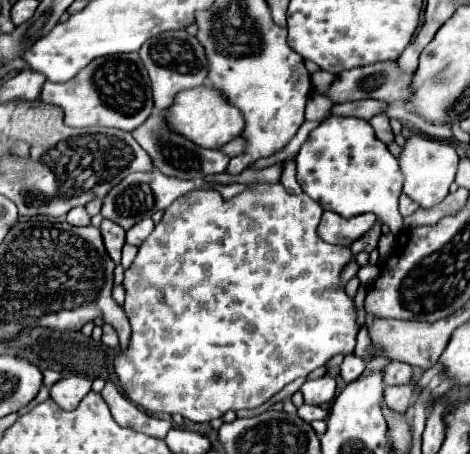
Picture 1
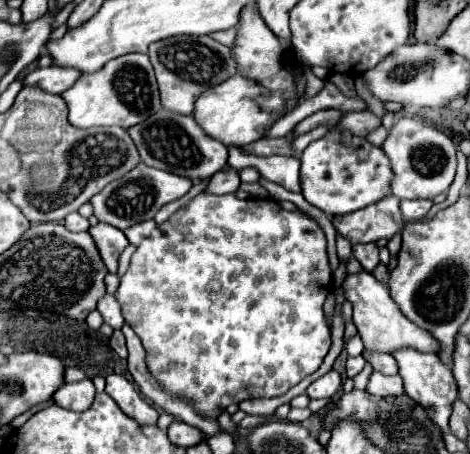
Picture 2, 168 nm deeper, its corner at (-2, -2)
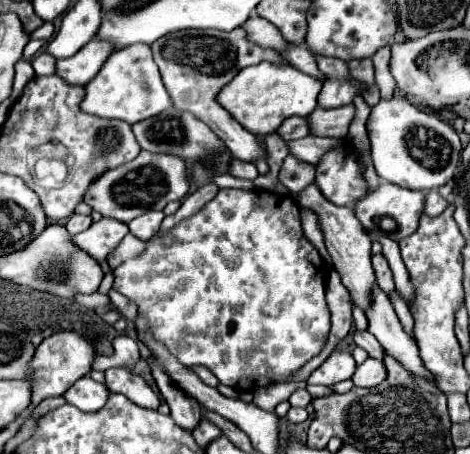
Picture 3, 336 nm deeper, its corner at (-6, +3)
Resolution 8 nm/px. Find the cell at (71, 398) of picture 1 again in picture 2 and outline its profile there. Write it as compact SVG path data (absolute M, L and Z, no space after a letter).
M81 380L75 384L63 384L55 394L53 400L57 406L73 410L73 412L85 412L95 398L95 386L91 380Z

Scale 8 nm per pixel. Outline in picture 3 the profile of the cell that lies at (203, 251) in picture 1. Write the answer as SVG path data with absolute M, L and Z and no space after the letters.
M219 189L217 197L211 199L201 211L195 215L181 219L171 231L159 231L155 233L143 251L143 255L137 255L135 259L129 259L127 263L119 265L115 271L115 285L113 289L131 299L139 313L151 323L151 333L159 343L163 343L175 359L183 365L203 365L207 367L221 385L229 385L235 391L255 391L257 387L273 385L273 383L285 383L291 381L291 377L315 355L319 355L329 339L331 331L331 313L325 301L325 283L327 283L327 271L323 267L321 255L315 249L315 245L307 239L301 227L299 219L299 205L289 195L277 195L273 191L245 191L245 189Z

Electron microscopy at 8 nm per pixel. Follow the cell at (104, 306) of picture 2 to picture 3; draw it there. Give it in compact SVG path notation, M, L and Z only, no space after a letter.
M93 293L93 295L75 295L75 301L89 307L89 309L97 309L97 307L107 307L111 305L111 299L103 293Z

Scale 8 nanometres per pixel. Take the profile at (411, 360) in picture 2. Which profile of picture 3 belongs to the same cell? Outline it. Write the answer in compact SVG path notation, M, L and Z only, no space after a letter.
M373 291L373 303L367 311L369 319L369 333L377 337L377 341L383 345L385 353L397 359L413 377L427 379L429 383L435 383L435 377L429 375L429 371L423 367L423 361L419 359L419 347L415 339L403 329L401 321L397 319L389 297L381 291Z

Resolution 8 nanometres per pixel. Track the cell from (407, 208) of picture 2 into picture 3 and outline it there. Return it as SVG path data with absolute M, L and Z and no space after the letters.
M435 189L425 193L425 213L427 215L431 215L431 217L439 215L439 211L443 211L447 205L449 205L447 199L443 199Z

